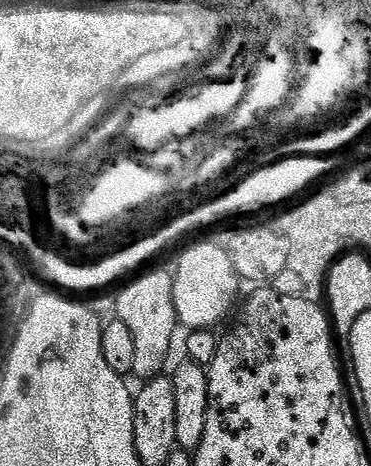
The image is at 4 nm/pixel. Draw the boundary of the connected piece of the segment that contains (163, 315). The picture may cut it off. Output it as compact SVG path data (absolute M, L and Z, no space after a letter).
M165 269L144 273L134 276L128 282L130 285L118 295L115 313L116 320L127 323L131 331L131 339L135 342L135 367L132 376L141 377L140 379L156 377L164 370L161 368L169 357L169 348L173 345L173 336L177 333L177 325L179 326L173 298L173 273Z

